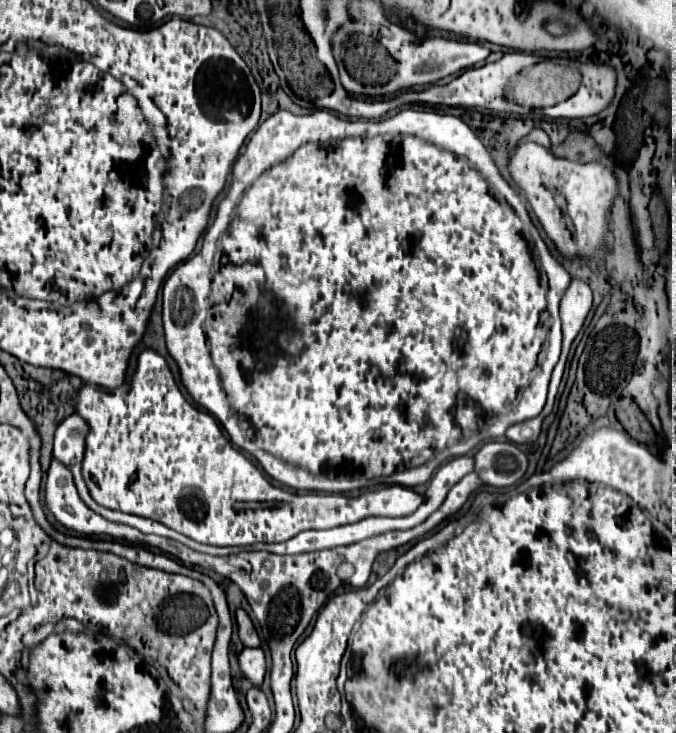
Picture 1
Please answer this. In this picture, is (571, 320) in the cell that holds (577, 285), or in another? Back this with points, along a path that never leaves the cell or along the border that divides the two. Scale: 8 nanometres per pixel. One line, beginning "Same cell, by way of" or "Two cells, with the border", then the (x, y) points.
Same cell, by way of (569, 311)

